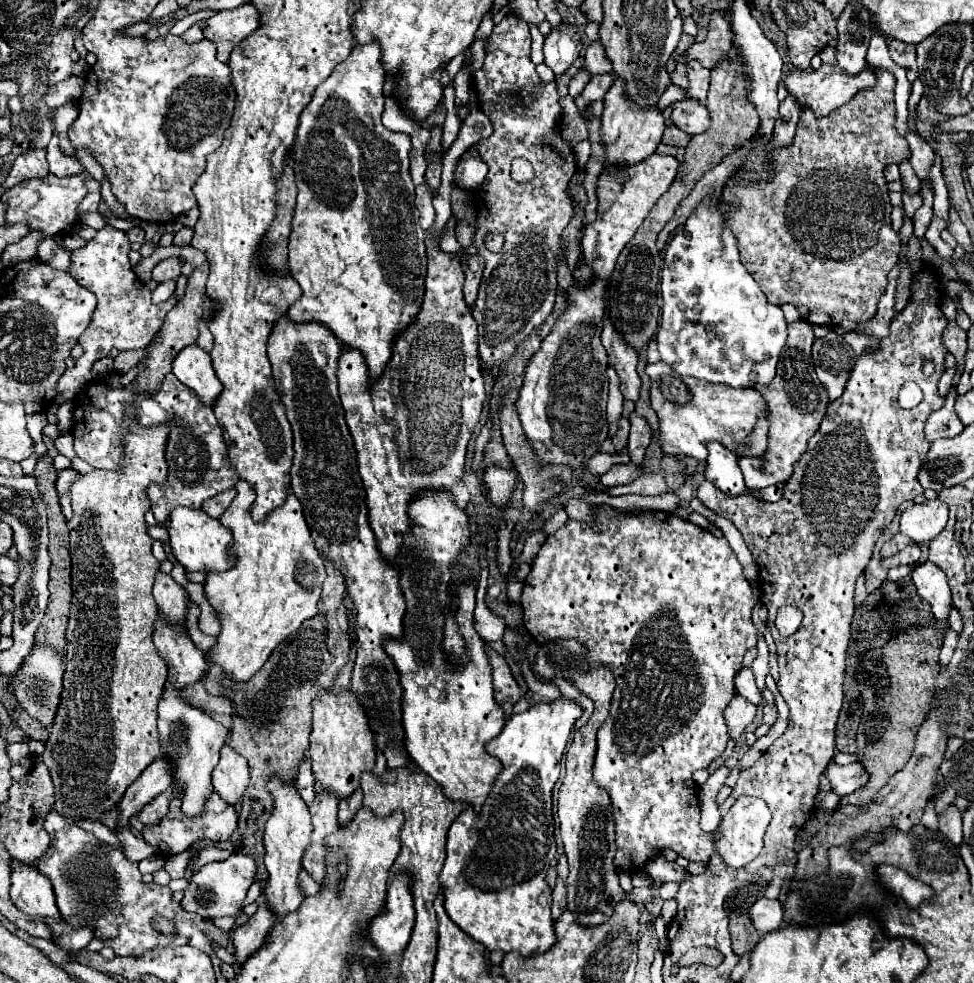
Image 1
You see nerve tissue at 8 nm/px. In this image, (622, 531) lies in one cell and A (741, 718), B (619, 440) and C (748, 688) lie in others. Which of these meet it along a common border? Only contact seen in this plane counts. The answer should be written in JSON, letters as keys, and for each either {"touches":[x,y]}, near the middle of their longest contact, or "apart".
{"A":{"touches":[724,718]},"B":"apart","C":{"touches":[734,680]}}

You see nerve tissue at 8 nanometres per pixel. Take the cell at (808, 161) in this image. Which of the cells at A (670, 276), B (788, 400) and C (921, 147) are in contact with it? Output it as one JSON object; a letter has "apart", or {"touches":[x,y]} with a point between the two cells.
{"A":{"touches":[740,258]},"B":{"touches":[807,321]},"C":{"touches":[908,146]}}

